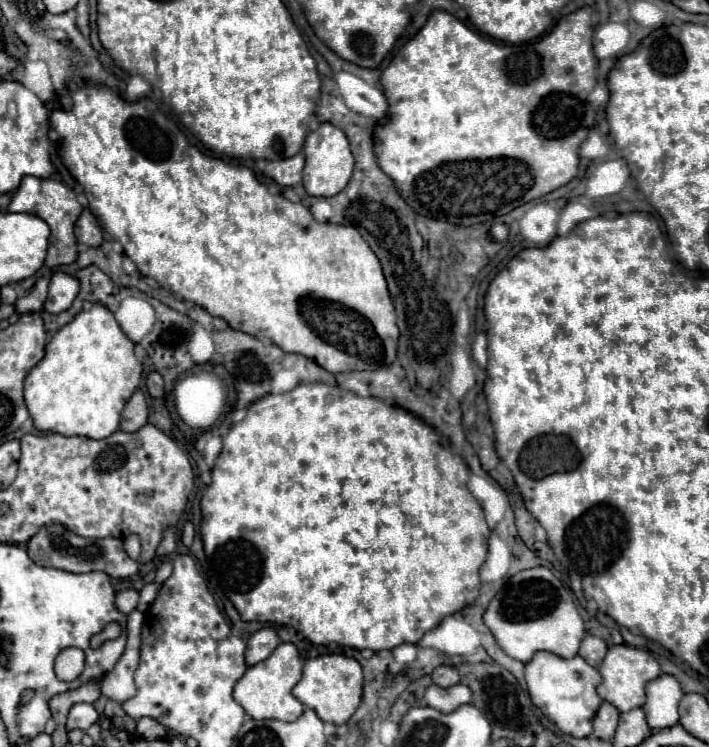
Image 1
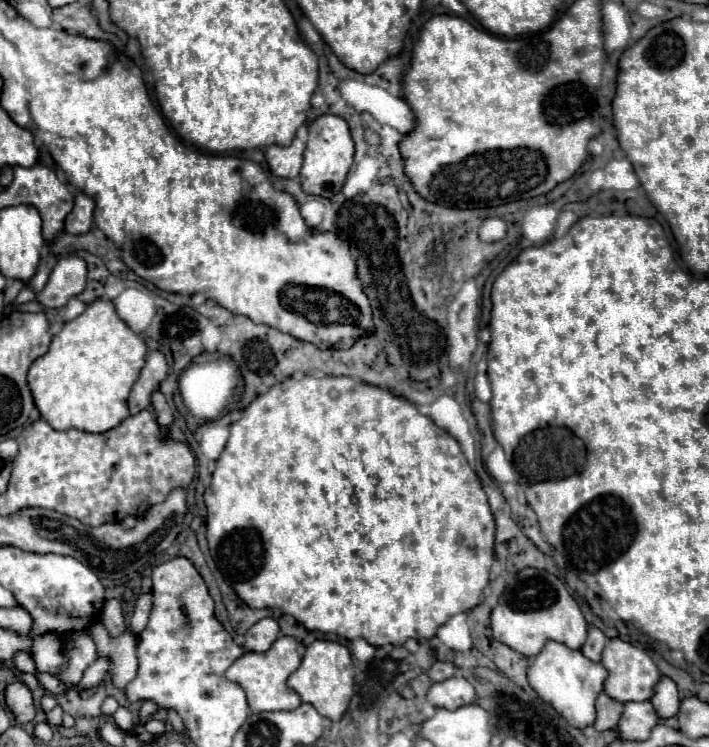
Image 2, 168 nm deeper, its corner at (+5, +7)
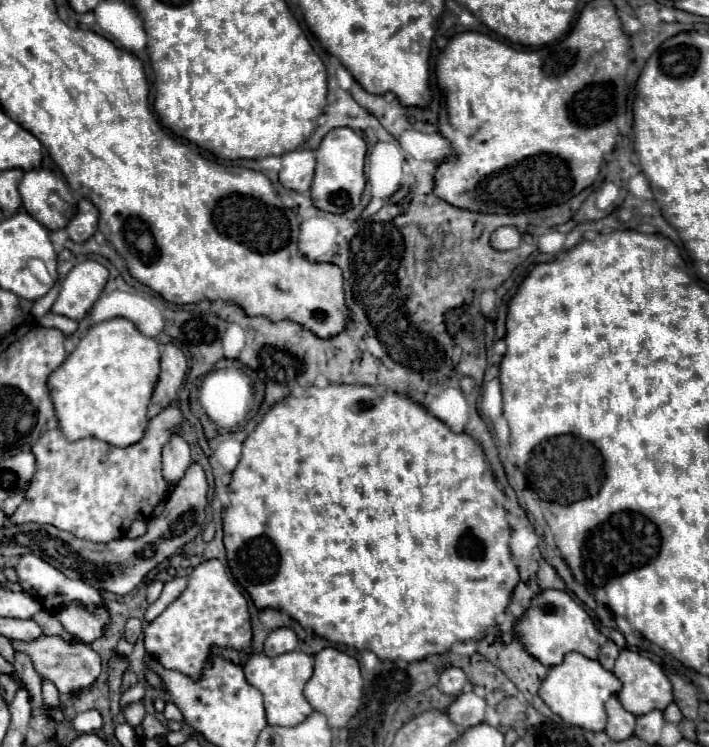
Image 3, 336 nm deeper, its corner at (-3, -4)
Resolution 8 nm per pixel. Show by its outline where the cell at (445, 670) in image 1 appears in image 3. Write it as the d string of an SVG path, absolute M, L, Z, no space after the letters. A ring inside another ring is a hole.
M448 667L448 669L444 669L444 671L440 673L438 689L440 689L442 693L448 693L448 695L458 695L458 693L462 693L462 689L464 689L466 683L468 683L468 679L466 679L466 675L464 675L462 669L458 669L458 667Z

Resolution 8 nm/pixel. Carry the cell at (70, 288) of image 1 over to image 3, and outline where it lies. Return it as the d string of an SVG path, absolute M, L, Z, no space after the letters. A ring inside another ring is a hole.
M88 259L78 263L62 281L60 295L50 311L80 321L94 305L94 301L100 297L106 279L108 271L98 261Z

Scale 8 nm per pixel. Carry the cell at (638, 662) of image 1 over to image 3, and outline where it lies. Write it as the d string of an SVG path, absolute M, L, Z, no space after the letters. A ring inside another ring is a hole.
M622 649L616 659L616 665L614 665L614 675L622 681L618 699L620 699L622 707L626 711L630 711L632 715L644 715L644 713L650 713L652 709L664 711L668 707L668 703L672 701L672 685L670 685L668 677L664 675L662 667L658 663L650 661L648 657L642 657L630 649Z

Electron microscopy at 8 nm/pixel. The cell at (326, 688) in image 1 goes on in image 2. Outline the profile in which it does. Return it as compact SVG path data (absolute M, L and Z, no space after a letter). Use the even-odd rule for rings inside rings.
M314 640L306 648L300 668L288 678L288 686L300 694L302 702L312 704L324 718L340 720L354 694L354 664L348 648L330 640Z

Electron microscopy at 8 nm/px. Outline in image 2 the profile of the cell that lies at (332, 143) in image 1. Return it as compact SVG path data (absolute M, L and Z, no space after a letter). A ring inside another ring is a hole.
M324 114L316 118L308 126L308 142L304 150L304 162L300 170L300 184L302 190L310 196L322 196L322 198L332 198L338 194L344 186L346 174L350 172L354 162L354 142L348 130L348 124L344 118L334 116L334 114Z

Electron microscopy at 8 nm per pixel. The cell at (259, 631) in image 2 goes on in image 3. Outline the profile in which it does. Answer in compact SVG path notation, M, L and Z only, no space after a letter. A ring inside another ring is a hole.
M276 629L268 635L268 639L264 641L264 653L268 657L278 657L282 653L288 653L288 651L294 651L298 645L296 641L296 633L292 629Z

